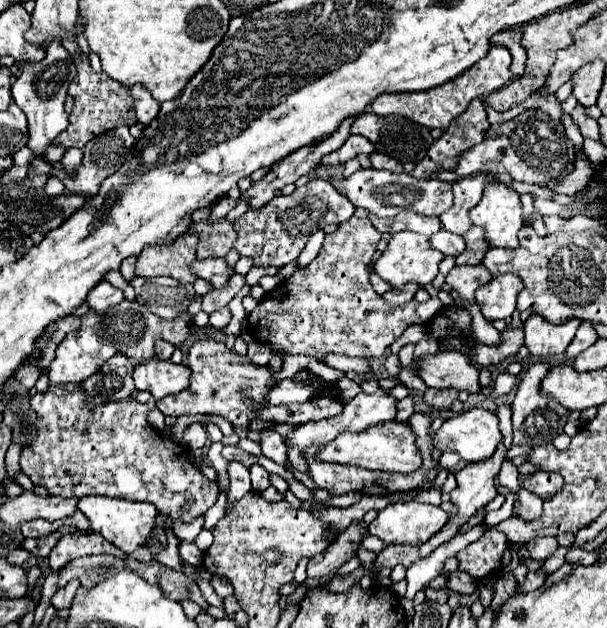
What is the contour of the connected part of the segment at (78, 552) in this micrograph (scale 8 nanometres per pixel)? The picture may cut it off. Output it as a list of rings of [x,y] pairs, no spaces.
[[[87,531],[85,535],[83,533],[65,533],[57,541],[57,545],[51,549],[49,567],[53,571],[59,571],[69,561],[83,557],[83,555],[95,555],[95,553],[109,553],[109,555],[123,557],[123,559],[129,557],[123,551],[119,551],[113,543],[105,541],[105,537],[101,537],[99,533],[93,533],[93,531]]]

